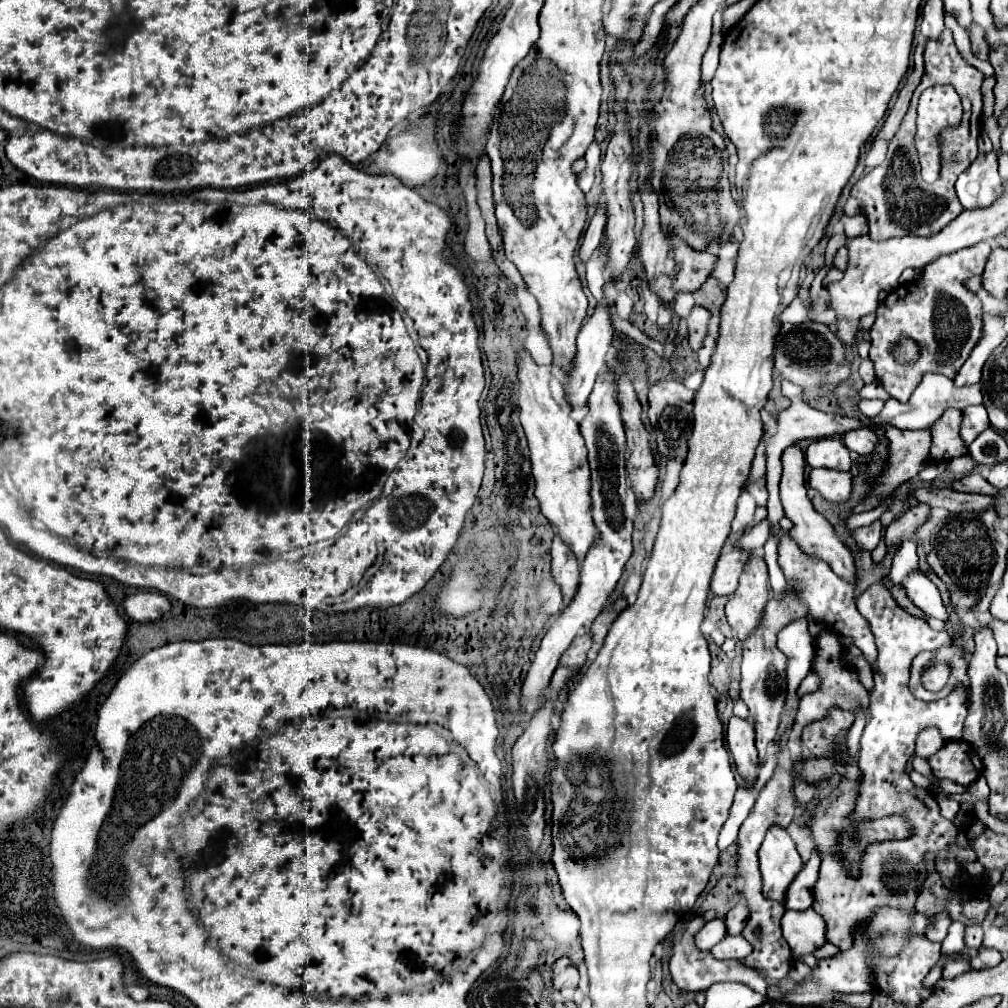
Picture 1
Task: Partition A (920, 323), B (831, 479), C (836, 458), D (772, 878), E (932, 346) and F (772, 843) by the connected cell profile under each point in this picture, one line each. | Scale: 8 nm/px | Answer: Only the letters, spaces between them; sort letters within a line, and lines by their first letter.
A E
B
C
D F

